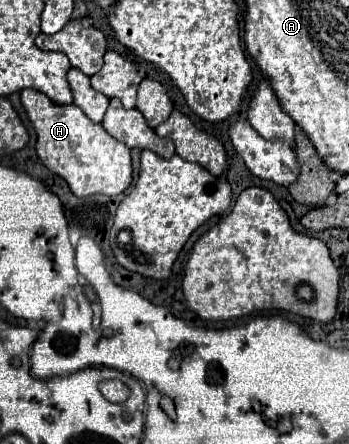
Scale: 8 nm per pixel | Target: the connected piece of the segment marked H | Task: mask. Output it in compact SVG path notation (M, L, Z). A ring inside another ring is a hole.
M69 69L67 79L73 91L75 105L53 103L47 95L39 93L37 89L21 91L21 103L37 131L37 155L49 171L61 175L67 181L69 189L77 197L97 193L119 195L133 181L133 165L131 149L125 143L111 137L101 125L97 125L103 121L109 99L95 91L89 83L89 77L79 69Z

